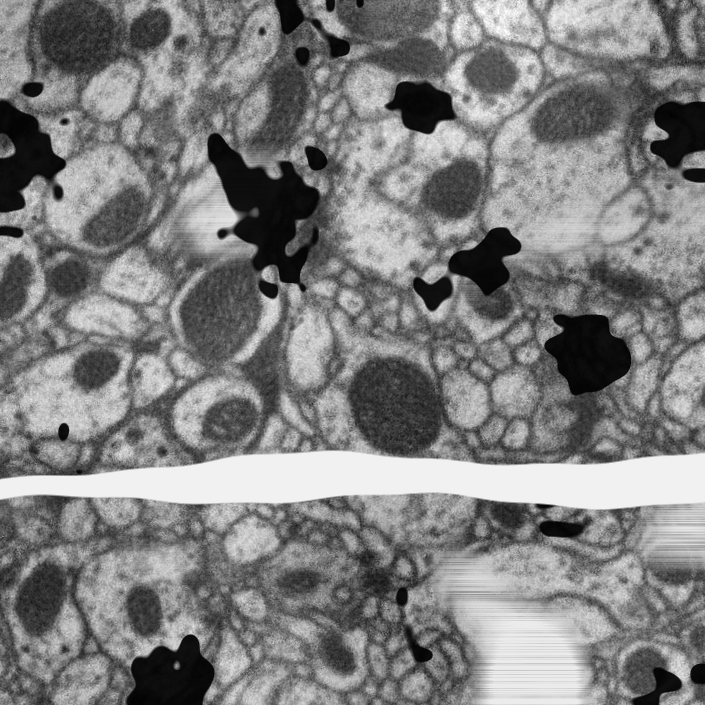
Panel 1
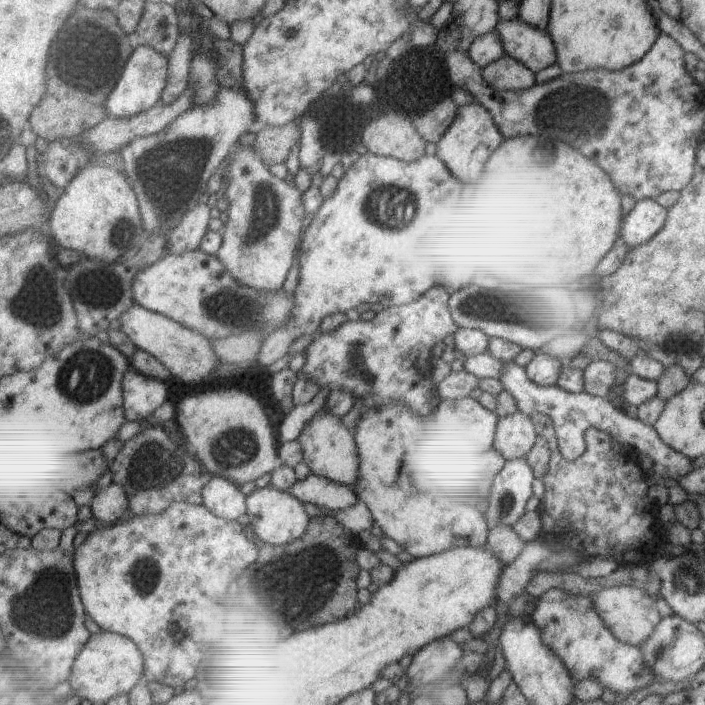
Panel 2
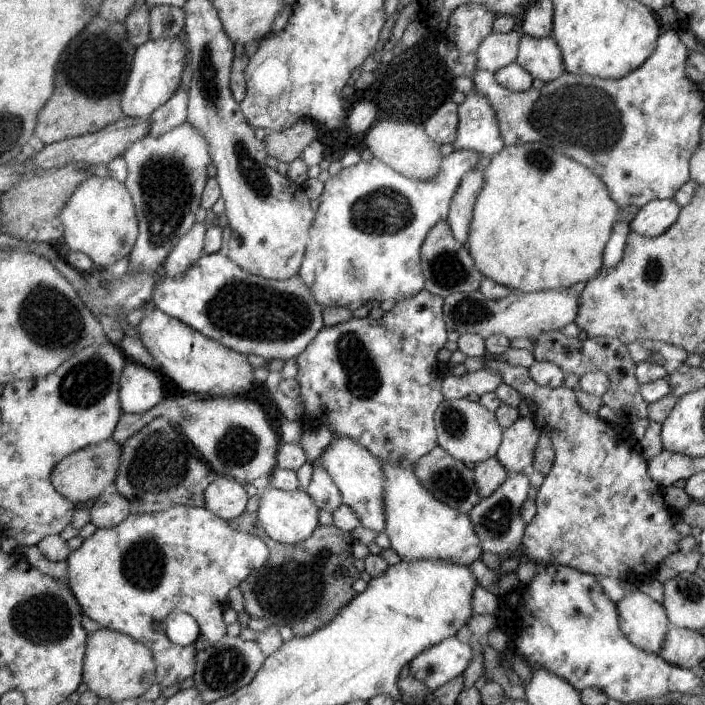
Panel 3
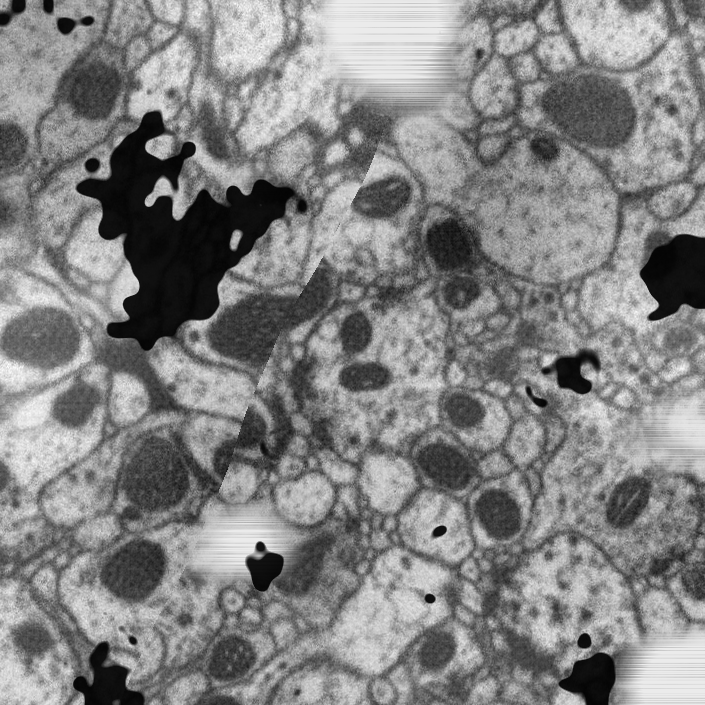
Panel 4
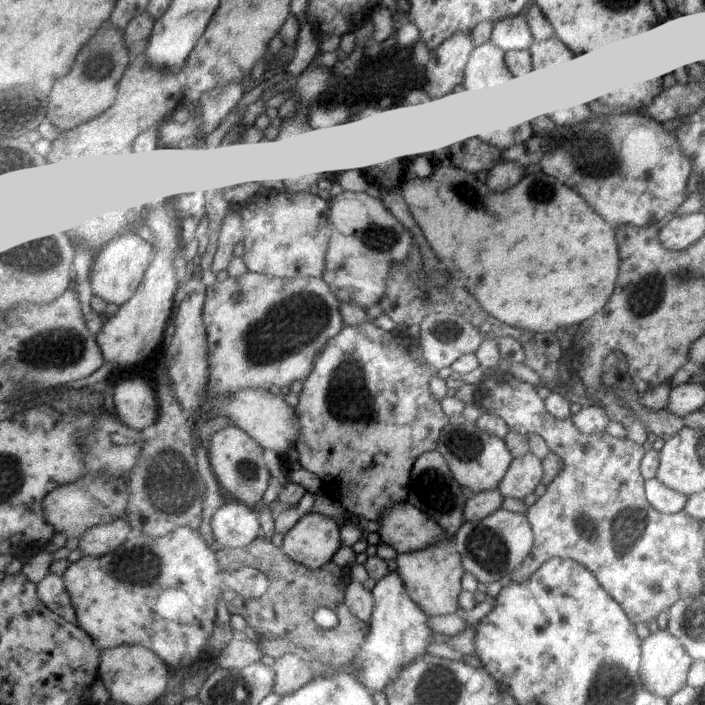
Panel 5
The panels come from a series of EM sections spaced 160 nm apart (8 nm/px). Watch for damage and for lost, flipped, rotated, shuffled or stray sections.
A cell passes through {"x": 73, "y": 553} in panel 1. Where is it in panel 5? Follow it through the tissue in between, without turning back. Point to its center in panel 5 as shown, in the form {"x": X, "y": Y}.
{"x": 26, "y": 657}

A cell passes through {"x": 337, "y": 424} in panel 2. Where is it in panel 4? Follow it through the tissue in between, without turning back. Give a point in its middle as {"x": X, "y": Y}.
{"x": 387, "y": 480}

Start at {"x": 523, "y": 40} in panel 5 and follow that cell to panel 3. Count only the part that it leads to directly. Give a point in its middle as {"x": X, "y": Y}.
{"x": 497, "y": 51}

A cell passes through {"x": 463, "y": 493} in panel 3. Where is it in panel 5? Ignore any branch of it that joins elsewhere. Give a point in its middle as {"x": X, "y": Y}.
{"x": 432, "y": 487}

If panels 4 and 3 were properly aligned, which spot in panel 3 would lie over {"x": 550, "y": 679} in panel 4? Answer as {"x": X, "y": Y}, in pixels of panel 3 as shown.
{"x": 543, "y": 694}

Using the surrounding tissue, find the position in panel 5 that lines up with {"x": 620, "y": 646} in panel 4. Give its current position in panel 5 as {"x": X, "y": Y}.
{"x": 617, "y": 678}

